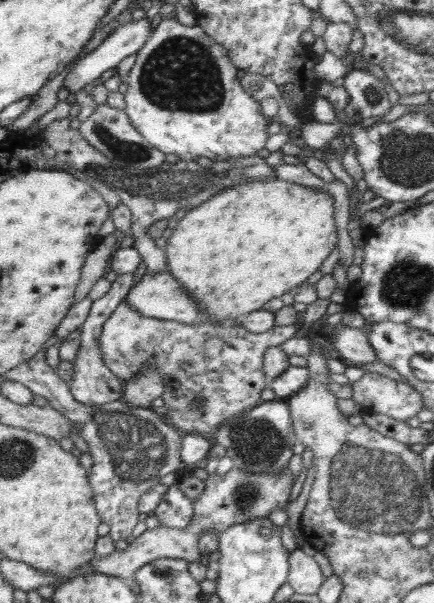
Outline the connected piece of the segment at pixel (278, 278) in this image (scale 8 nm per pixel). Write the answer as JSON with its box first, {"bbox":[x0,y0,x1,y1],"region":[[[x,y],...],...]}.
{"bbox":[166,176,337,319],"region":[[[274,176],[267,181],[244,181],[189,210],[166,241],[168,272],[194,297],[198,307],[215,319],[247,315],[273,297],[281,297],[315,273],[337,246],[334,199],[325,189],[289,183]]]}

